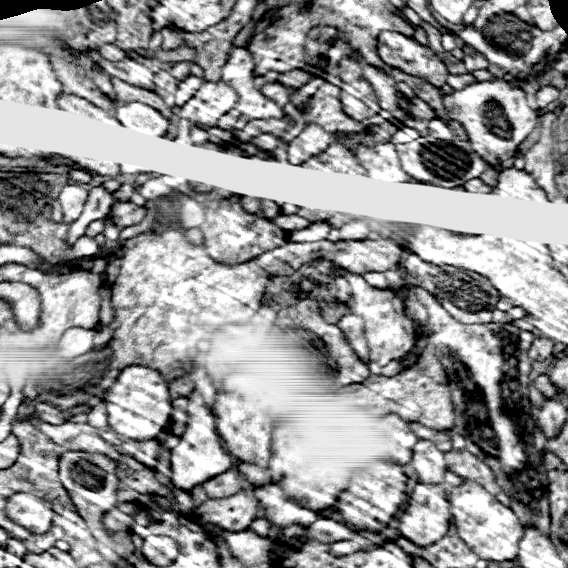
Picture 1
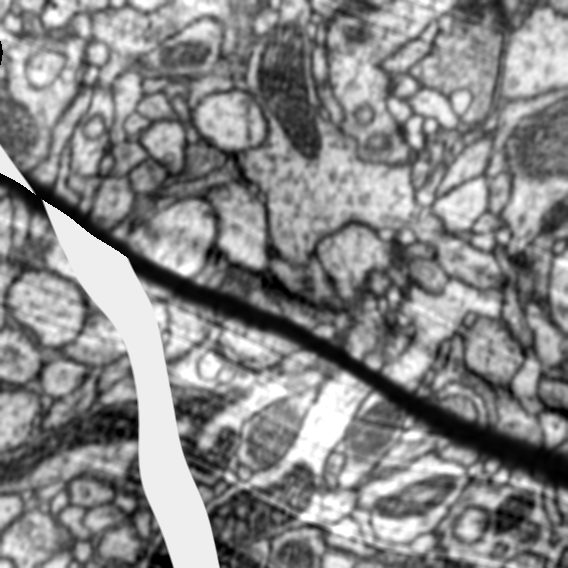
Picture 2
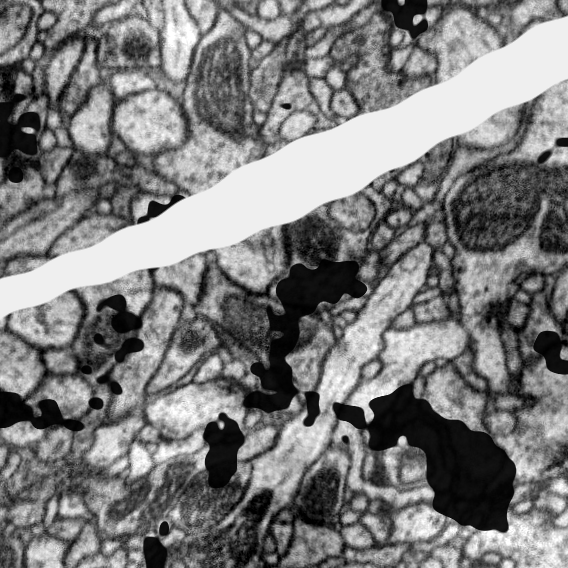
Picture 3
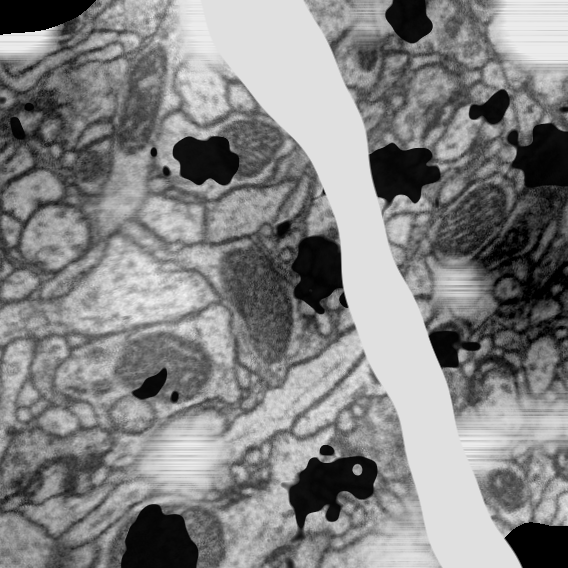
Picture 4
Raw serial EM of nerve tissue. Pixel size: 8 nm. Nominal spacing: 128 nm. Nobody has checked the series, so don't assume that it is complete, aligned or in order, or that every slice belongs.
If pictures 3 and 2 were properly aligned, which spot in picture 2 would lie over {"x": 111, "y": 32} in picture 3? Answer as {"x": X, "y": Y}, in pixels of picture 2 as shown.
{"x": 176, "y": 35}

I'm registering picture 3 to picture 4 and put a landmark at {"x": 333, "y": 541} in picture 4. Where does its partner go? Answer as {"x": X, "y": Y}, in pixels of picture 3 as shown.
{"x": 506, "y": 369}

